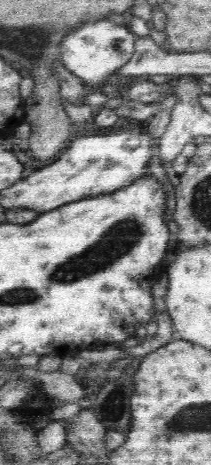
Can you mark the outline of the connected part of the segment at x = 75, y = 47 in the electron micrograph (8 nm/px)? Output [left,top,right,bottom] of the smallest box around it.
[60,19,138,88]

